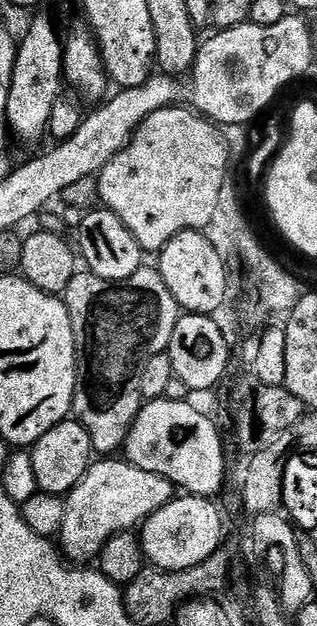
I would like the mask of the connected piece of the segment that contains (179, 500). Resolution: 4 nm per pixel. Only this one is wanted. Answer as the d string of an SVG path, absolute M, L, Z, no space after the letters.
M180 495L166 507L154 511L138 533L145 558L158 570L180 572L202 564L207 557L214 555L225 540L224 521L216 503L207 497Z

